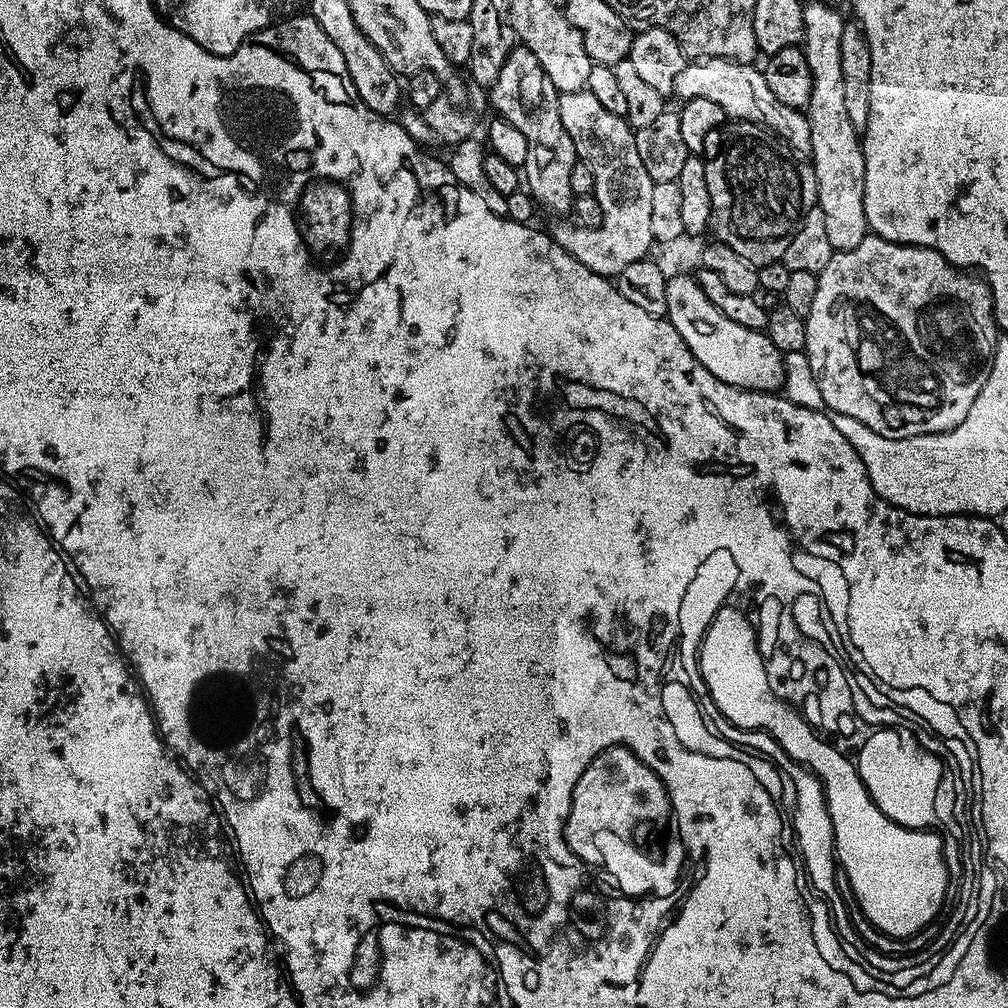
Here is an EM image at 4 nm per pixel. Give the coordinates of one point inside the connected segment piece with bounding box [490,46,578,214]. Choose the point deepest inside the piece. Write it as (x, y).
(518, 97)

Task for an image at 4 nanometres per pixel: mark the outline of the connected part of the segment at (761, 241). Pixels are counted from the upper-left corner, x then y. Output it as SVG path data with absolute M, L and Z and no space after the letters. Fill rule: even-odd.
M744 120L725 123L715 133L716 149L712 157L708 156L704 161L706 187L710 192L712 207L711 235L716 235L713 237L719 243L730 246L730 250L742 254L746 262L757 266L783 261L786 246L790 246L790 238L803 222L804 213L817 207L816 175L812 173L811 167L804 166L799 176L795 166L787 160L789 157L783 151L776 152L775 146L767 138L765 129L758 124L747 124Z

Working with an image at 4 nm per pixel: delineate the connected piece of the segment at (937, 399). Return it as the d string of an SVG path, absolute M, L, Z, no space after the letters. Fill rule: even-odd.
M875 234L862 238L862 242L858 242L858 246L854 246L850 250L833 251L830 262L826 262L826 266L817 275L814 302L811 303L808 316L804 317L804 325L806 326L806 346L803 353L810 362L810 370L813 371L817 385L824 384L824 392L828 392L828 400L832 400L832 404L836 404L836 400L840 400L840 404L836 404L835 412L838 413L840 408L844 408L844 415L848 418L859 420L860 416L868 416L868 420L872 420L872 412L864 412L864 386L868 386L870 390L866 394L874 400L874 406L880 410L880 418L884 418L884 422L886 422L886 428L880 428L880 434L886 438L910 438L911 436L920 436L922 433L949 432L960 425L969 414L974 399L981 392L982 386L985 385L989 371L992 369L992 356L996 352L996 344L1000 339L992 307L992 290L979 275L956 267L933 248L919 248L913 244L895 244ZM852 320L856 326L854 362L856 362L856 370L858 370L858 380L852 380L852 384L856 384L856 388L836 388L836 372L832 372L832 368L836 368L836 364L832 364L832 360L840 360L840 356L836 356L836 352L832 352L832 344L834 338L846 338L846 334L854 332L854 330L850 330ZM961 395L962 402L952 402L952 396L958 398Z

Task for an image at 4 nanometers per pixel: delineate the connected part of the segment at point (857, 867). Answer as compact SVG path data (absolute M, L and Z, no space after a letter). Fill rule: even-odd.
M836 824L834 830L834 842L836 843L836 859L840 861L842 866L846 866L848 876L854 876L858 882L858 891L860 891L860 900L862 906L869 914L874 914L880 918L883 928L888 928L893 934L911 934L922 930L926 925L933 923L939 917L940 911L938 910L938 901L944 895L940 889L942 882L942 870L948 868L947 862L944 861L944 846L941 837L935 831L924 831L918 828L903 828L896 824Z

